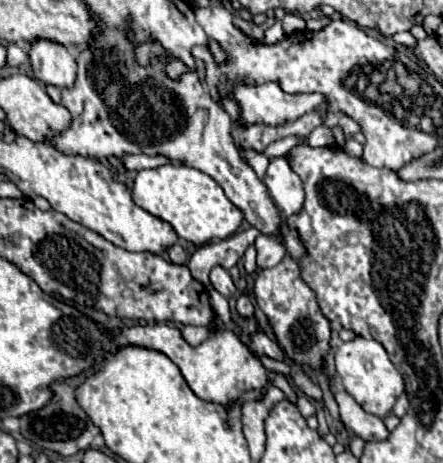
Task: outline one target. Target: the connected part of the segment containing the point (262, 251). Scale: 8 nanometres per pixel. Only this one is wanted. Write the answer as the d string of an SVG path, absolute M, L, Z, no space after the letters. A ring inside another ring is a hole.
M260 234L254 242L254 247L257 248L257 266L259 268L277 266L285 258L285 248L279 244L279 238Z

